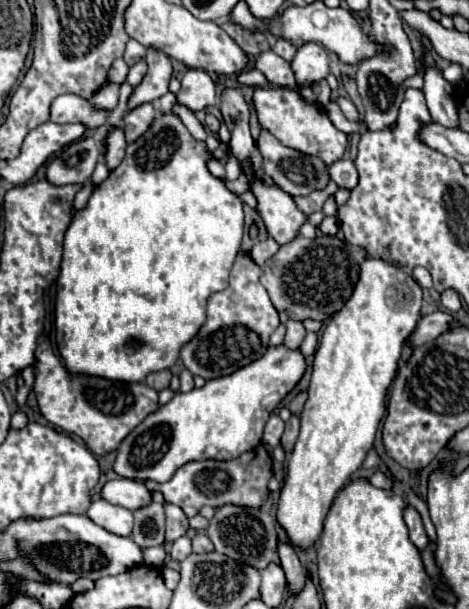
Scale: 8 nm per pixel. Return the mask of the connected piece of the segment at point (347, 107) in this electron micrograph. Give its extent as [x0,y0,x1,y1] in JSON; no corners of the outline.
[336,97,358,121]

